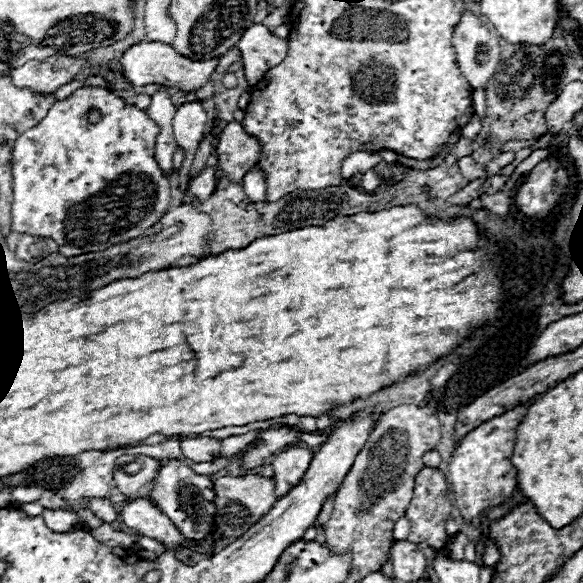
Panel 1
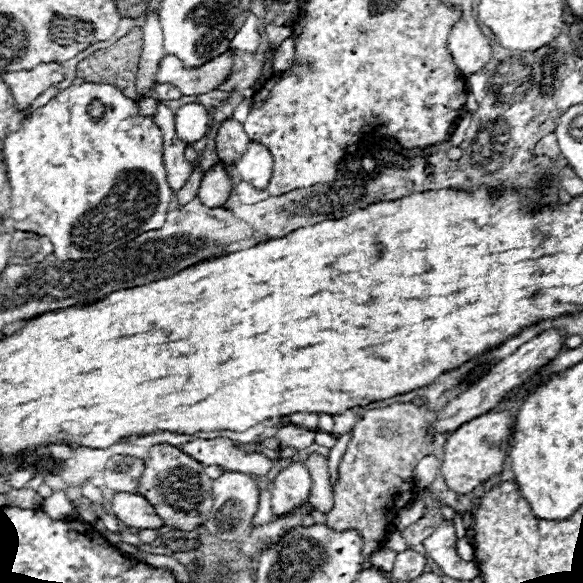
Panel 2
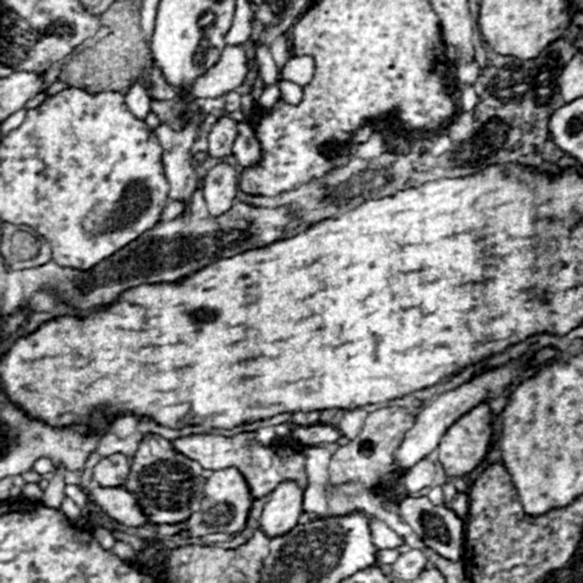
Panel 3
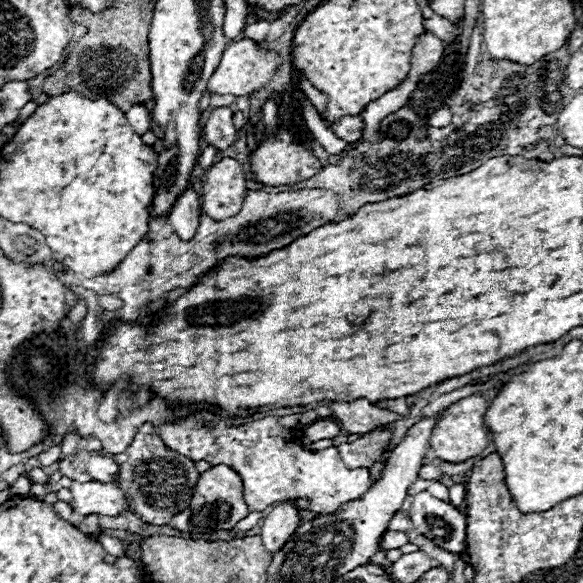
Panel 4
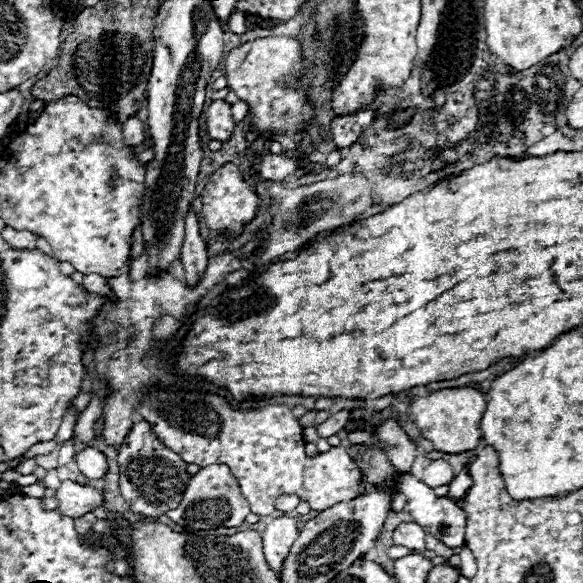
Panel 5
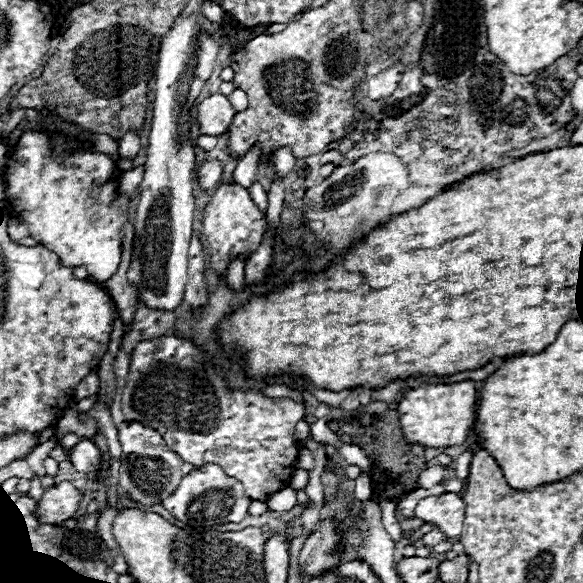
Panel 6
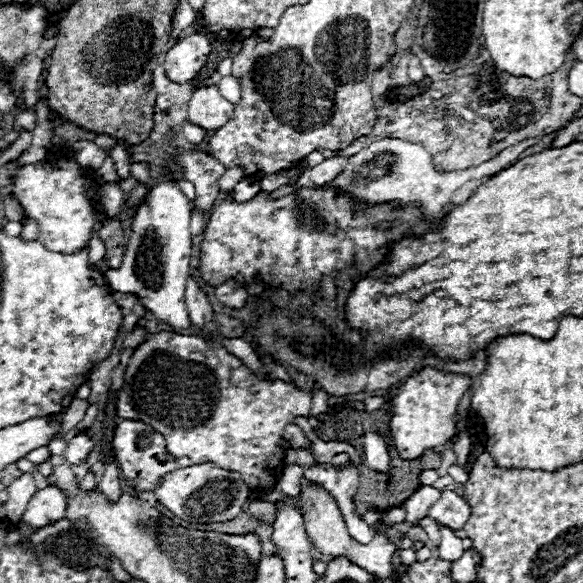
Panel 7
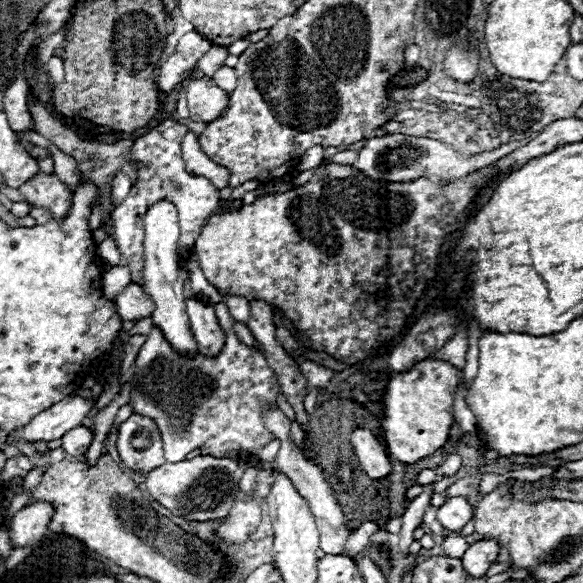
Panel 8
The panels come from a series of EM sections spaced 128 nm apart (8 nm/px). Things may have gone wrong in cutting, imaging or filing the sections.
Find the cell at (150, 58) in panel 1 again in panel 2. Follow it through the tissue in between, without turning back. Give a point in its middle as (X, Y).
(191, 81)

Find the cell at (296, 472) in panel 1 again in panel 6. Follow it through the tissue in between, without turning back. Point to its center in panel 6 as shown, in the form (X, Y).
(277, 551)

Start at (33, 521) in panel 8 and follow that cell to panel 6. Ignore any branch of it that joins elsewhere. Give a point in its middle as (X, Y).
(61, 502)

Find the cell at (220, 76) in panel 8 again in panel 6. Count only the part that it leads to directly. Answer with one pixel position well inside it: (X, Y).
(241, 102)

